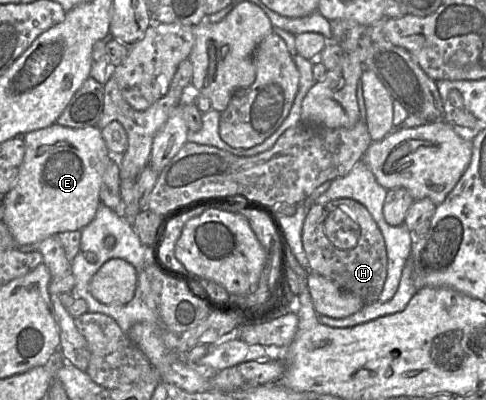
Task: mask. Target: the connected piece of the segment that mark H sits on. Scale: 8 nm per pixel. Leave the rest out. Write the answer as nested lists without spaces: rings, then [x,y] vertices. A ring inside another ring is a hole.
[[[350,198],[331,200],[323,205],[312,204],[303,223],[302,244],[309,262],[308,269],[330,279],[340,289],[359,296],[365,304],[377,302],[387,277],[386,245],[378,225],[364,205]],[[336,208],[346,209],[358,222],[360,238],[351,249],[336,248],[325,235],[325,219]]]

